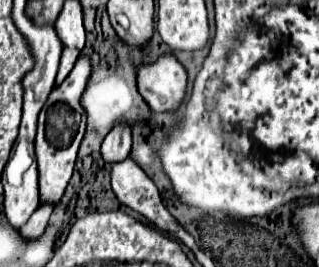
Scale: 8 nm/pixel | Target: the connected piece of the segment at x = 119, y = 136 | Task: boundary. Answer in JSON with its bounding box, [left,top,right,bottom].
[101,123,131,163]

